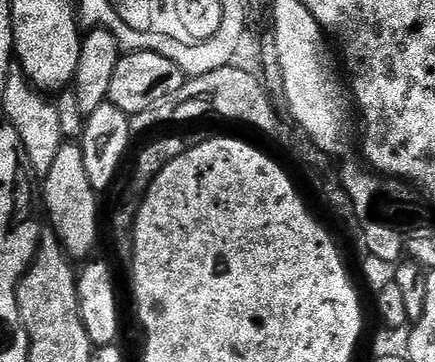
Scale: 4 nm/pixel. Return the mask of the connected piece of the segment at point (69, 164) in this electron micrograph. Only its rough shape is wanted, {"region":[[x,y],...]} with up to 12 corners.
{"region":[[64,141],[42,179],[64,250],[87,260],[100,235],[98,192],[79,142]]}

